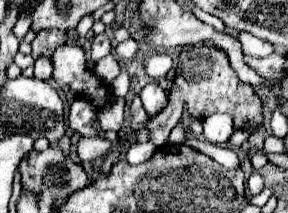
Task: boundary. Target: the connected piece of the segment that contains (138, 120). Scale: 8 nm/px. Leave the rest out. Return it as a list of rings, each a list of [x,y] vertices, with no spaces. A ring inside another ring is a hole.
[[[135,96],[133,104],[131,104],[131,118],[133,118],[135,124],[145,124],[147,122],[147,112],[145,112],[139,96]]]

